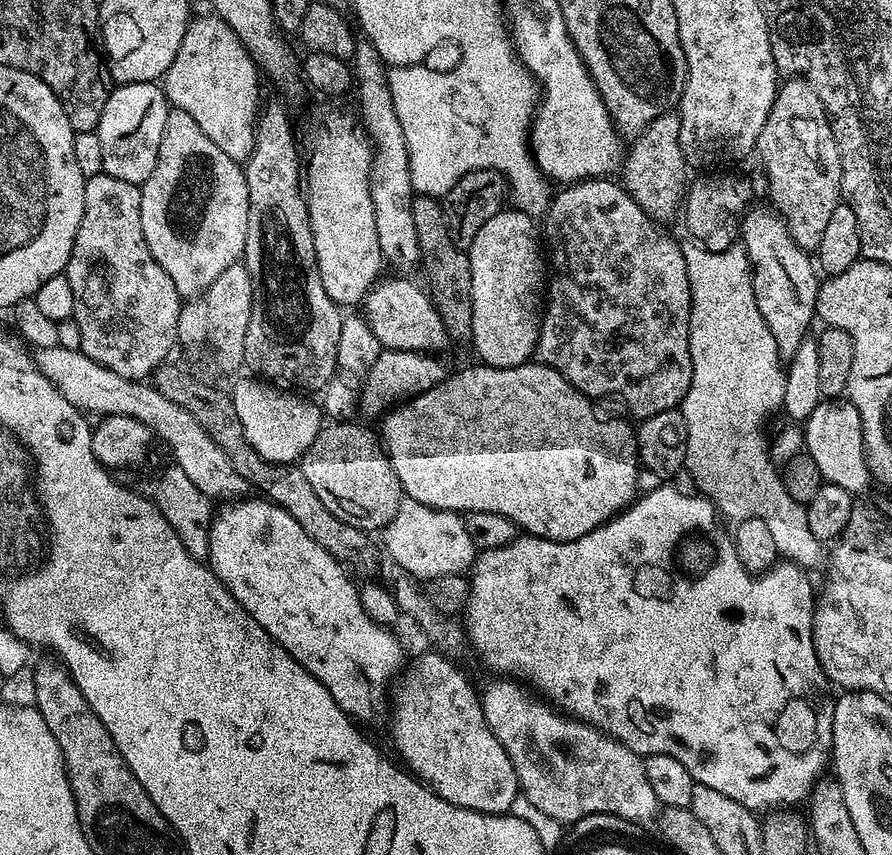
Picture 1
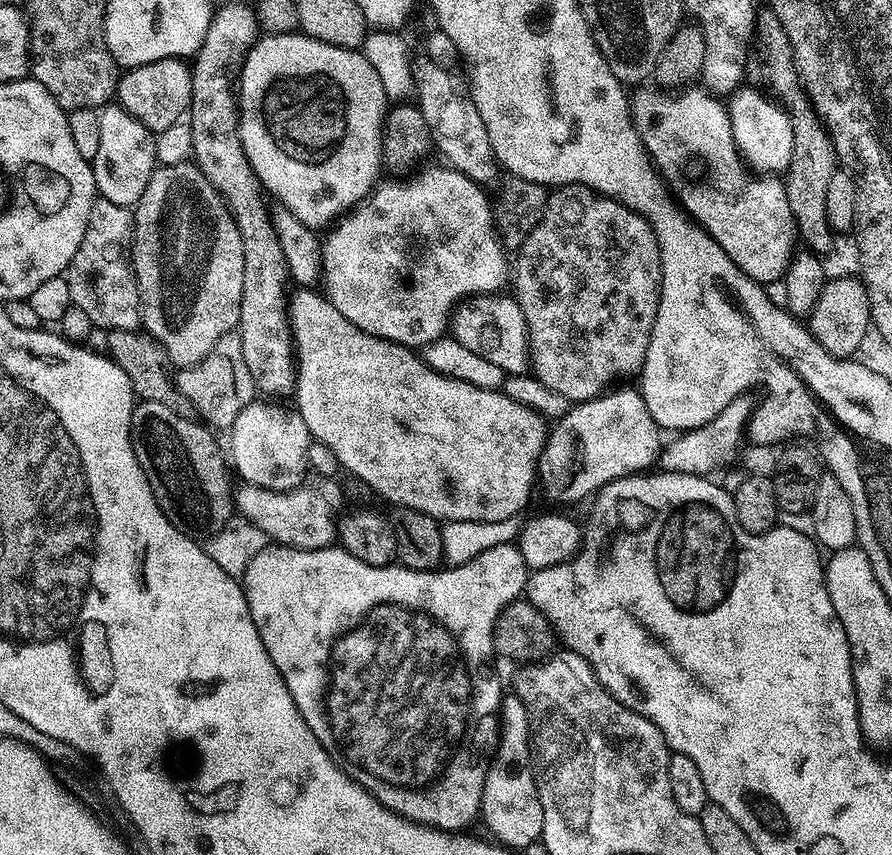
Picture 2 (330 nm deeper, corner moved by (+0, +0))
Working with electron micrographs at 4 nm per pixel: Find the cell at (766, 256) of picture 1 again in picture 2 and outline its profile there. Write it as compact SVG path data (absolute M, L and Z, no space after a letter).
M748 87L737 88L726 104L736 145L753 169L766 174L787 173L792 165L795 144L792 117L771 95L763 96L758 89Z

